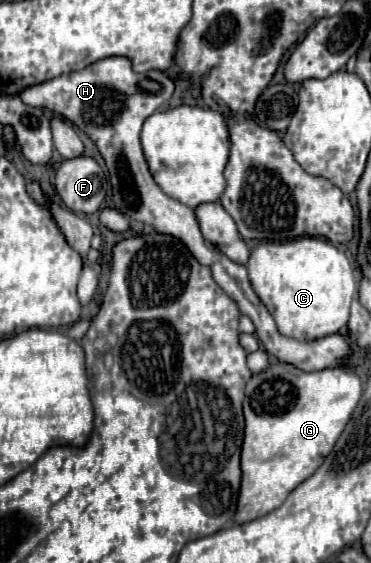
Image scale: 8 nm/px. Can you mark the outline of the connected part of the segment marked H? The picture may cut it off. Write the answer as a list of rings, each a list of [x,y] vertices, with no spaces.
[[[108,57],[88,65],[82,71],[66,73],[52,81],[32,85],[20,93],[20,99],[26,105],[48,109],[56,115],[62,115],[94,141],[100,155],[104,157],[110,175],[116,209],[134,221],[152,225],[158,233],[168,233],[176,237],[180,243],[188,247],[188,251],[196,257],[196,261],[210,267],[214,281],[224,289],[224,293],[228,293],[228,297],[232,297],[232,301],[236,301],[238,309],[252,319],[256,327],[256,337],[260,339],[260,345],[266,349],[266,353],[302,371],[320,371],[338,365],[340,361],[344,361],[344,357],[350,351],[348,339],[344,335],[328,335],[316,341],[298,341],[280,335],[272,315],[262,305],[262,301],[258,299],[258,295],[254,293],[248,281],[246,265],[234,263],[224,253],[220,253],[218,247],[206,241],[200,233],[194,211],[182,205],[180,201],[168,197],[166,193],[162,193],[162,189],[152,179],[152,173],[146,165],[142,145],[140,145],[140,129],[144,119],[150,117],[154,111],[158,111],[162,105],[166,105],[172,93],[174,93],[174,81],[166,73],[162,71],[134,73],[130,59]]]

